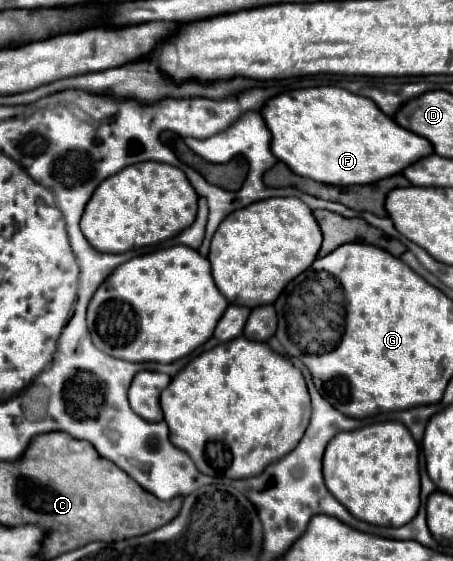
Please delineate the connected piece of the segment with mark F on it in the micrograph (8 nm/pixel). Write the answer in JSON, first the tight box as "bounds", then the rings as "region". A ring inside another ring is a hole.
{"bounds":[261,85,433,185],"region":[[[335,85],[295,89],[271,97],[261,107],[261,115],[273,135],[273,155],[293,173],[327,185],[377,183],[433,153],[425,137],[399,127],[367,97]]]}

